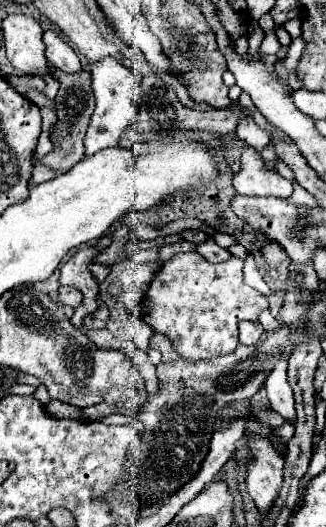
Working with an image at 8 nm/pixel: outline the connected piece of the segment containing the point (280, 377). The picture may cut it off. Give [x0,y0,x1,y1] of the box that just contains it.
[266,358,296,424]

